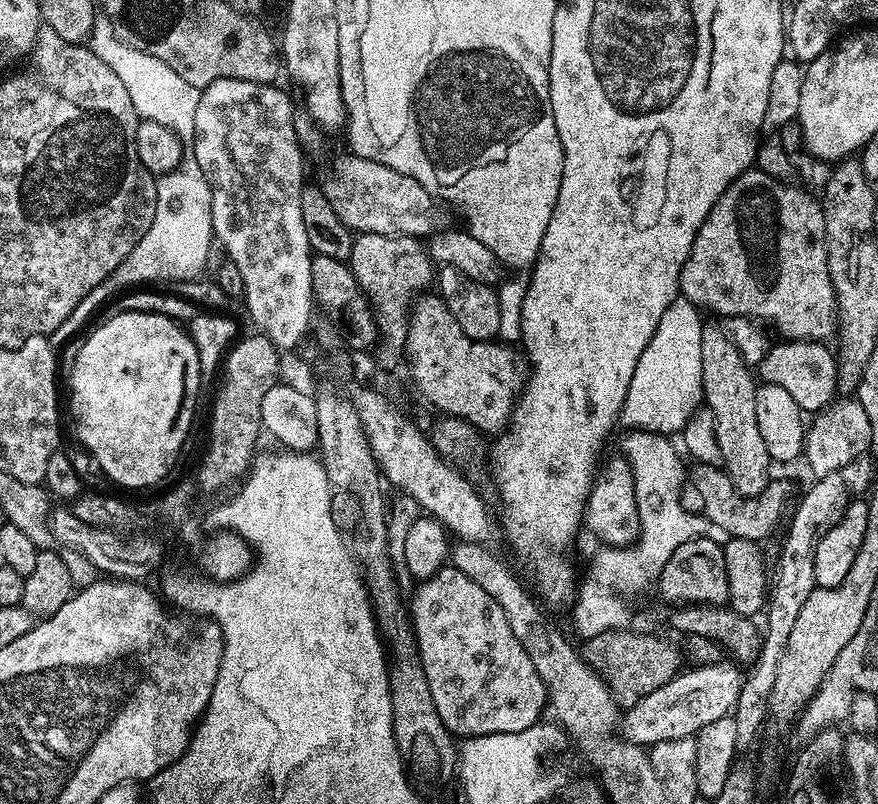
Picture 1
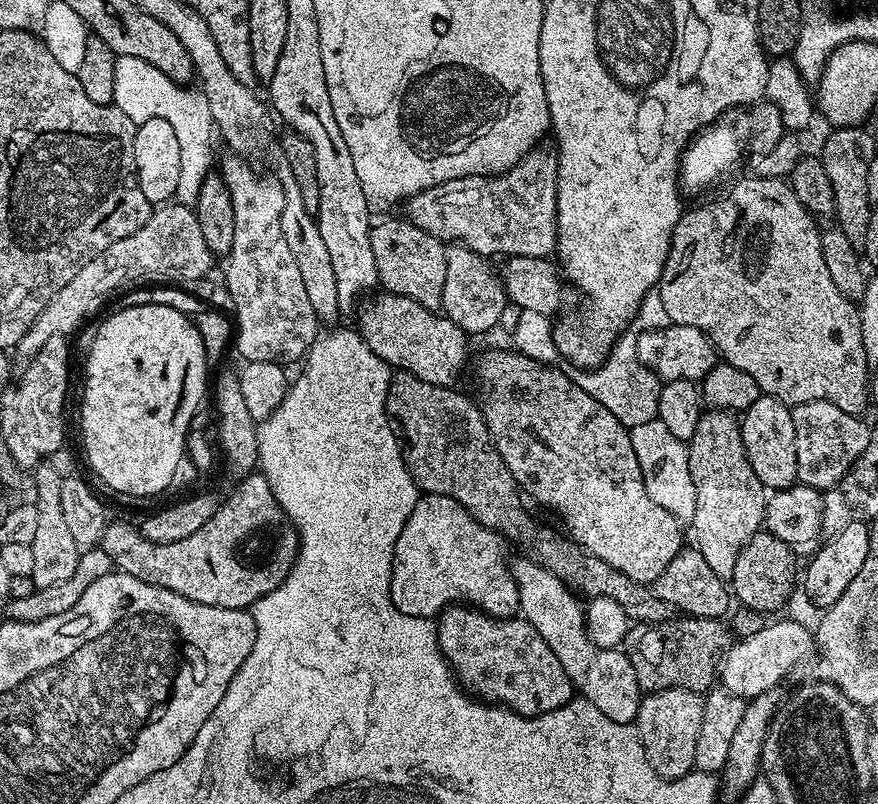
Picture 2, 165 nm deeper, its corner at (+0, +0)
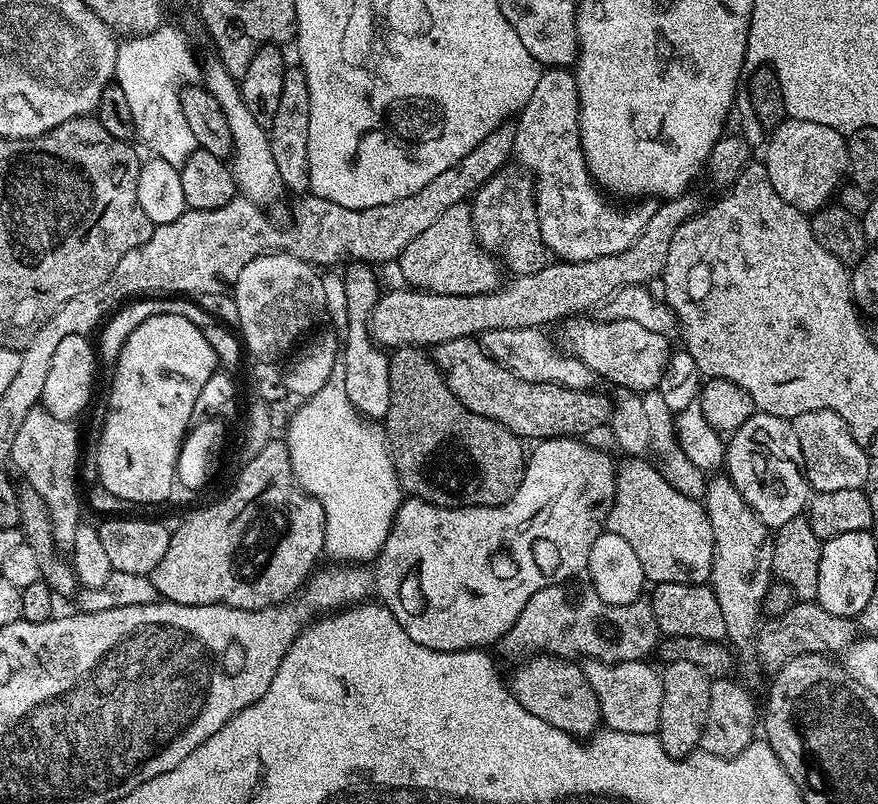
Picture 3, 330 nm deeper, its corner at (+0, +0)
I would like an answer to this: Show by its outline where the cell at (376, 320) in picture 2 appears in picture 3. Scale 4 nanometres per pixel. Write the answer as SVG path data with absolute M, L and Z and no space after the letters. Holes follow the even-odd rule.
M471 336L454 338L431 349L432 361L444 375L446 386L474 414L490 418L514 435L528 442L556 440L560 436L573 438L587 437L587 432L600 428L612 419L612 401L600 390L570 390L557 384L535 384L519 380L510 370L506 370L496 360L491 360L479 339Z

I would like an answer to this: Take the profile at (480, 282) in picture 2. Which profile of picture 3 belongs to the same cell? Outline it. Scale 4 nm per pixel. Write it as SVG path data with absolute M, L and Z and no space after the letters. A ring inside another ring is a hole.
M516 166L505 167L476 191L475 196L471 197L470 207L476 241L483 251L499 258L503 267L512 271L513 277L538 274L538 270L549 263L550 253L544 246L536 209L536 189L531 175Z

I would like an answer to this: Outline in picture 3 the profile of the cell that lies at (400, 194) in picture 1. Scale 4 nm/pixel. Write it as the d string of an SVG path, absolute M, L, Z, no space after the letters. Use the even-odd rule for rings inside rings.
M545 67L538 78L538 87L534 89L534 94L530 94L530 102L526 102L524 109L519 112L515 125L514 156L517 161L520 159L519 167L534 177L536 209L540 219L540 229L544 235L544 246L549 253L561 261L573 264L590 262L594 258L606 258L606 254L618 254L622 250L630 250L630 246L638 242L642 230L646 230L646 222L650 222L657 201L648 198L643 202L629 203L632 204L629 208L619 208L618 205L608 201L611 199L588 173L584 151L580 145L580 99L575 75L568 68Z

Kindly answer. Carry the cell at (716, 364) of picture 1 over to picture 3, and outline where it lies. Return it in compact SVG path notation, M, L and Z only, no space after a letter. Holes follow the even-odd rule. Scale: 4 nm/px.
M716 474L707 481L702 503L710 518L710 526L714 526L710 587L718 598L722 618L726 618L727 643L751 645L761 627L764 599L774 581L770 530L764 525L762 518L754 514L746 498L742 498L742 494L727 475Z

